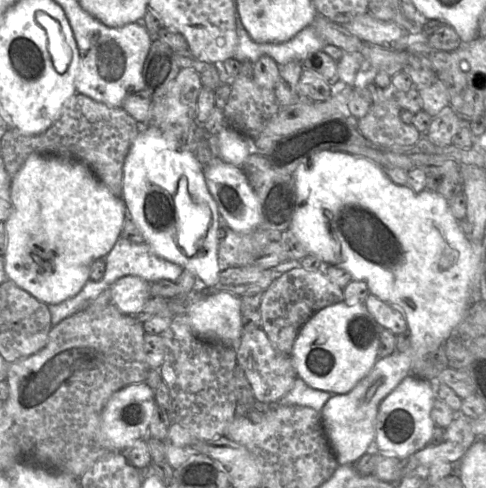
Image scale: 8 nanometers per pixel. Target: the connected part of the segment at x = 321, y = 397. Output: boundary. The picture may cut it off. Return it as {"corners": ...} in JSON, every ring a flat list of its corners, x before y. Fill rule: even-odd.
{"corners":[[297,378,287,394,275,402,267,403,267,405,270,409,297,405,311,407,316,411,321,411,332,395,333,394,327,391,314,389,307,385,302,379]]}

